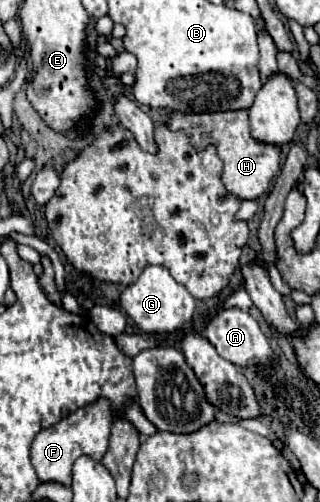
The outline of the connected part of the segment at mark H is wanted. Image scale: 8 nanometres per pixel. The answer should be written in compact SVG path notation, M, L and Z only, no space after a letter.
M173 111L167 119L171 131L183 131L187 141L195 149L213 145L219 159L223 161L223 185L235 199L259 199L263 197L275 175L281 171L281 149L263 145L249 135L249 117L247 111L223 111L223 113L179 113Z

